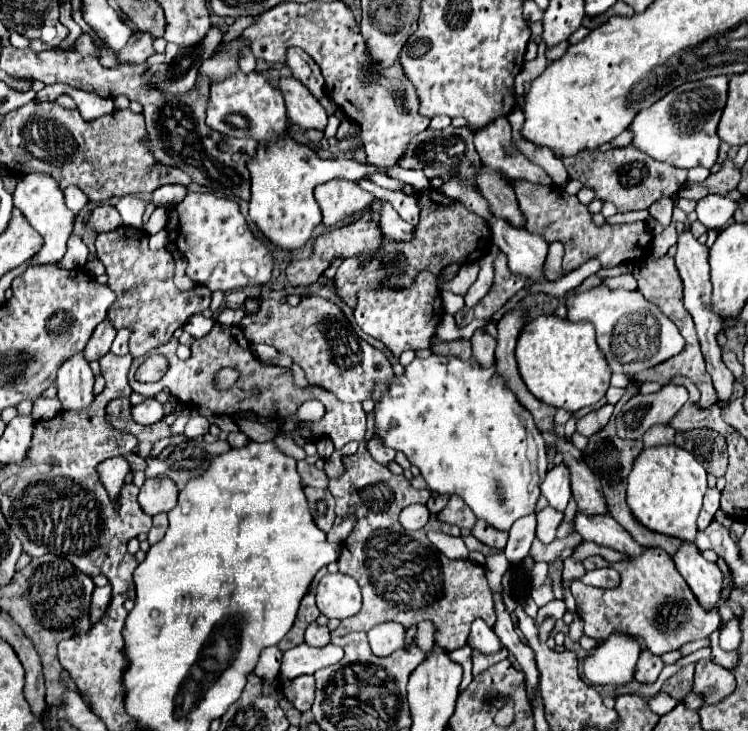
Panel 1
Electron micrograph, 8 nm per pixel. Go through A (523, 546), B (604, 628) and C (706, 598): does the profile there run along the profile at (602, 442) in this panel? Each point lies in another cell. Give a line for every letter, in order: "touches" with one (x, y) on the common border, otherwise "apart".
A: apart
B: touches (659, 547)
C: touches (677, 549)

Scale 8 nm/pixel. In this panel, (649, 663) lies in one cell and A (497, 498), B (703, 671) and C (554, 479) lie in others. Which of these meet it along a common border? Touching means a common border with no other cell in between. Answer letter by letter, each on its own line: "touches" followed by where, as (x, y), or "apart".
A: apart
B: apart
C: apart

